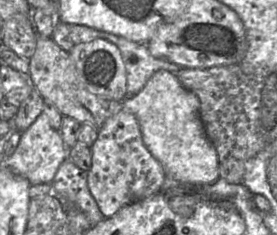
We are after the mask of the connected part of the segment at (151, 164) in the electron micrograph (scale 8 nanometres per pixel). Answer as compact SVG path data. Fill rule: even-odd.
M125 109L109 117L98 129L91 153L87 184L105 218L113 216L126 205L161 191L166 176L164 169L144 145L136 117Z

